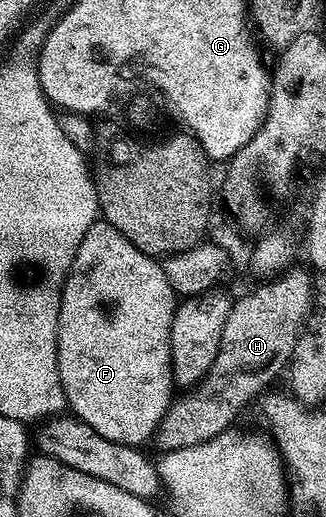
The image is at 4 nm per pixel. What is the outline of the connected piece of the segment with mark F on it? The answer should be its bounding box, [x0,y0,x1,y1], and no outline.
[58,221,176,448]

